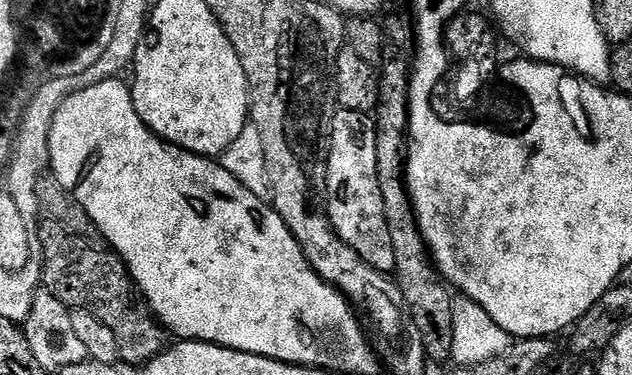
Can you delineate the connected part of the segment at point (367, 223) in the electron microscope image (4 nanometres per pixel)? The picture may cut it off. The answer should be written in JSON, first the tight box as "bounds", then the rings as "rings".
{"bounds":[326,108,395,275],"rings":[[[343,108],[337,109],[332,118],[332,137],[328,148],[328,163],[326,164],[326,192],[328,204],[328,219],[334,232],[354,252],[366,260],[378,272],[391,275],[395,271],[394,247],[390,240],[390,224],[386,224],[386,208],[382,204],[382,188],[378,188],[378,140],[376,139],[376,120],[372,114],[363,114]]]}

